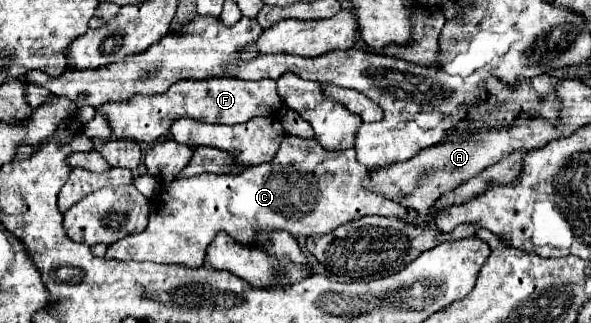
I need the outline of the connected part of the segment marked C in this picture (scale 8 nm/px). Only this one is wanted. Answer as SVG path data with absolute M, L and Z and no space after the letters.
M286 135L280 143L278 153L272 161L260 163L256 167L246 167L240 175L212 175L202 173L198 177L176 179L166 189L160 191L158 199L152 205L148 227L142 233L132 233L122 241L116 241L108 247L106 259L118 261L154 261L154 263L176 263L186 267L200 267L204 263L206 247L216 237L216 233L224 231L232 235L240 245L252 245L254 233L260 231L288 231L294 237L308 237L330 233L342 223L366 217L366 215L382 215L382 217L398 217L398 219L414 219L412 211L390 201L386 197L378 197L366 191L360 183L368 177L368 167L356 161L354 149L344 151L326 151L316 139L302 139L294 135Z

